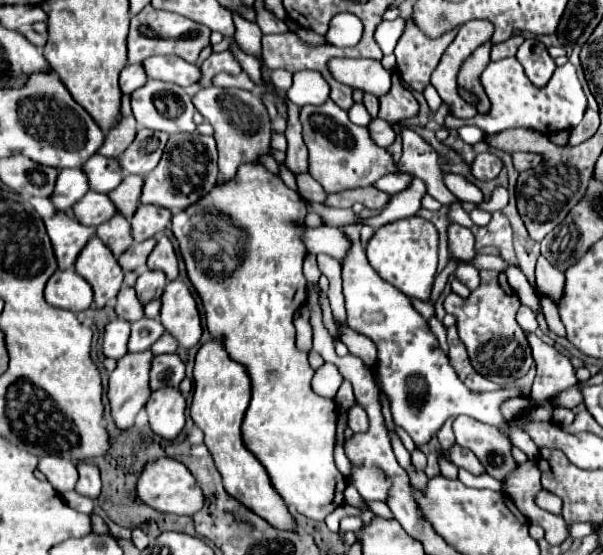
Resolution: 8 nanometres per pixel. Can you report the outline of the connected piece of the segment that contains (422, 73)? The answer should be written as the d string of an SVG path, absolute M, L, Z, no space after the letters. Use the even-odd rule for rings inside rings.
M413 29L413 47L407 47L411 53L411 67L413 67L413 87L415 91L423 91L425 85L429 85L429 77L433 69L437 67L445 47L453 41L457 29L447 31L443 37L427 37L421 29Z

